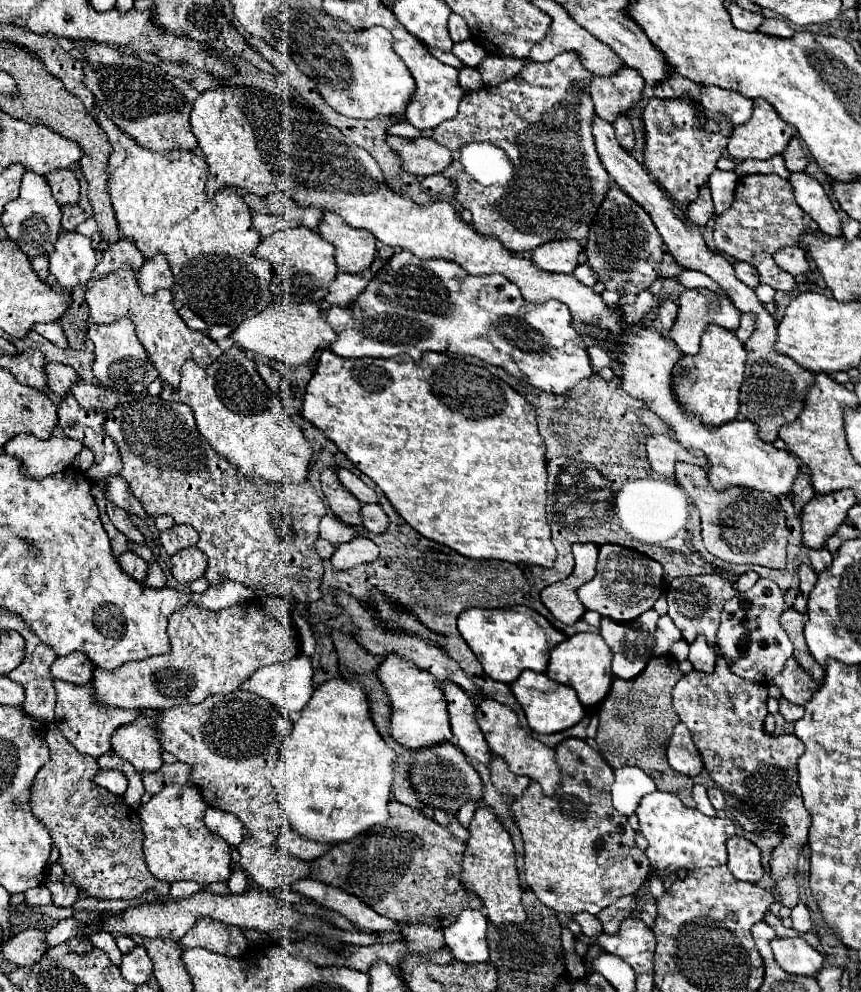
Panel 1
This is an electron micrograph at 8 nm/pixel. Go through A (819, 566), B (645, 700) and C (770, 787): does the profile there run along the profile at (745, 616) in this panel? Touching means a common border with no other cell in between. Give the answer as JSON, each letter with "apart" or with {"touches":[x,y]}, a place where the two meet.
{"A":"apart","B":"apart","C":{"touches":[736,673]}}

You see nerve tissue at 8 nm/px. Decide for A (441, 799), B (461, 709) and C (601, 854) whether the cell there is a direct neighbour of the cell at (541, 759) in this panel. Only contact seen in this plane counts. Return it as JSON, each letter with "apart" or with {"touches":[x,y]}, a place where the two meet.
{"A":"apart","B":{"touches":[481,731]},"C":{"touches":[559,778]}}

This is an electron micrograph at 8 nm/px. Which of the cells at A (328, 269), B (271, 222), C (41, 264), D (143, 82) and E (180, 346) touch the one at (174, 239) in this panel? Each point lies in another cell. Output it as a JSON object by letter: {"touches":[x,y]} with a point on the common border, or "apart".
{"A":{"touches":[265,260]},"B":{"touches":[254,226]},"C":"apart","D":{"touches":[136,142]},"E":{"touches":[173,298]}}

